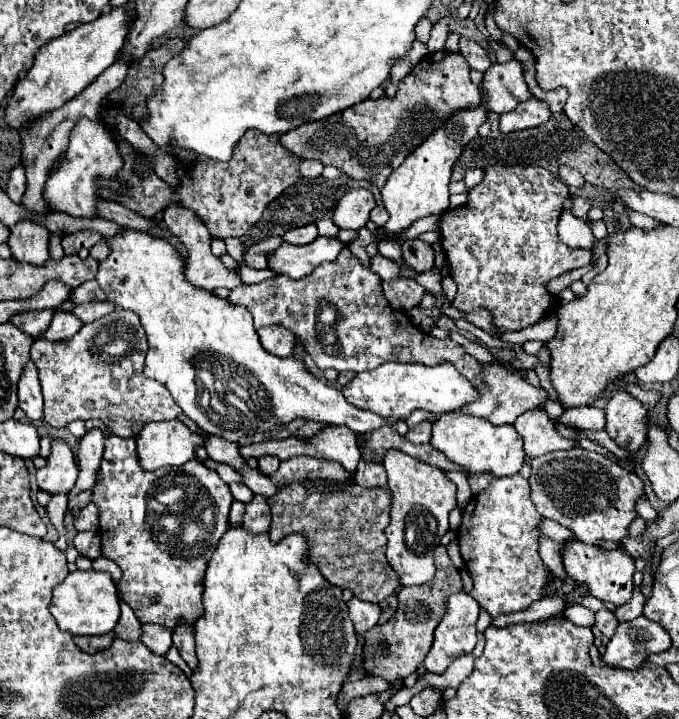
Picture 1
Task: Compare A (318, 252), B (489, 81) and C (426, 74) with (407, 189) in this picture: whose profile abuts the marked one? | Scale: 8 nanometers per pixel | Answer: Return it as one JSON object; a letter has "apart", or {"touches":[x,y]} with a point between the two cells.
{"A":"apart","B":{"touches":[484,109]},"C":{"touches":[426,139]}}

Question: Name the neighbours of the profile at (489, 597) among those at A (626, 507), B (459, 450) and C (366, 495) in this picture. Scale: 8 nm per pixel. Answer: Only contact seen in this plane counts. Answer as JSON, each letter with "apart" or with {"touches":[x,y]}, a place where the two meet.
{"A":{"touches":[532,500]},"B":{"touches":[507,476]},"C":"apart"}

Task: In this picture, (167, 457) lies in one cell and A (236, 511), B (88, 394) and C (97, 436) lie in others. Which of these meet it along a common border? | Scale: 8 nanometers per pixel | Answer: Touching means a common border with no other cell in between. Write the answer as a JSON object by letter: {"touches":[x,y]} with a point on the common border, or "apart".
{"A":"apart","B":{"touches":[154,421]},"C":"apart"}

